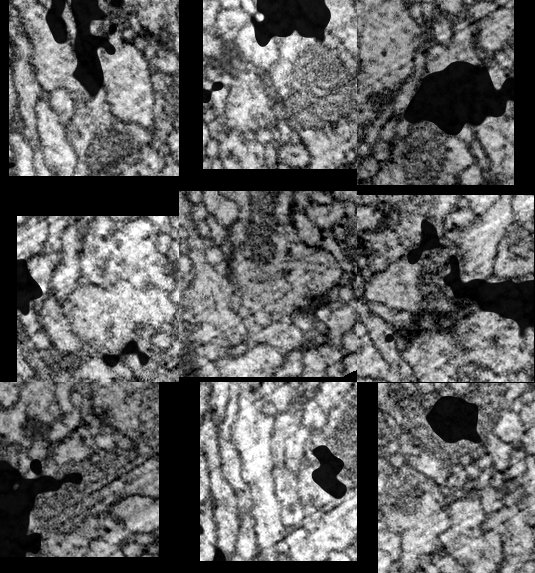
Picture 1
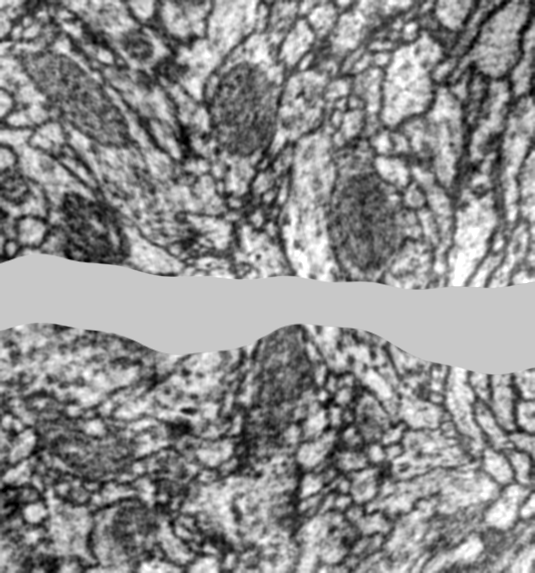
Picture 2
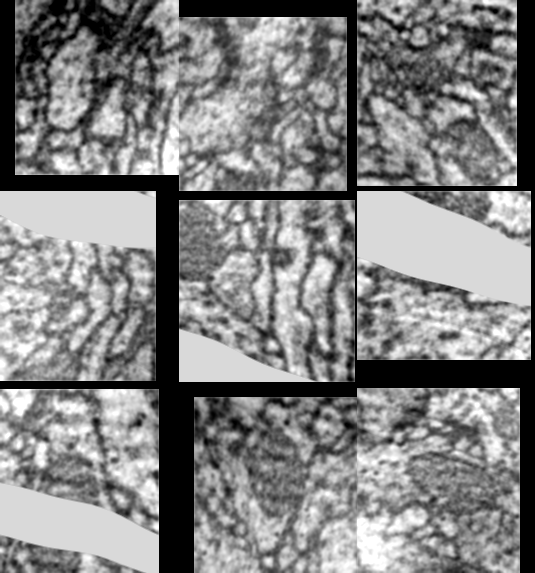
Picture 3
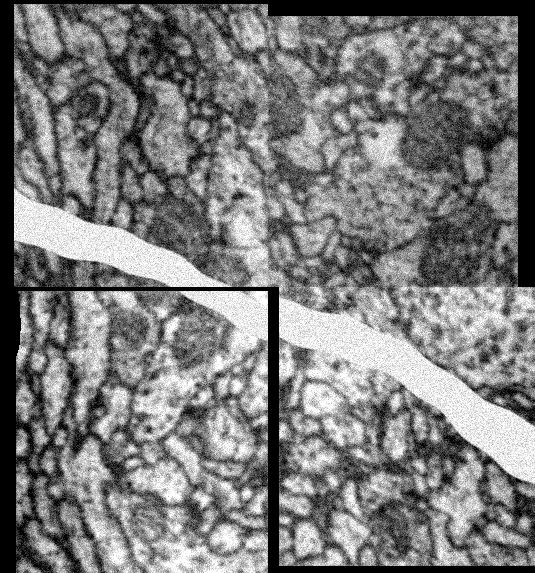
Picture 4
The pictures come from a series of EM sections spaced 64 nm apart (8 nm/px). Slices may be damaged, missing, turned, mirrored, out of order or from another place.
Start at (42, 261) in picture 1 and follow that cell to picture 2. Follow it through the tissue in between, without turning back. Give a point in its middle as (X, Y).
(518, 459)

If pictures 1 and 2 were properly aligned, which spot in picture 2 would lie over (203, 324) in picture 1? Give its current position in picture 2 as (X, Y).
(324, 568)

